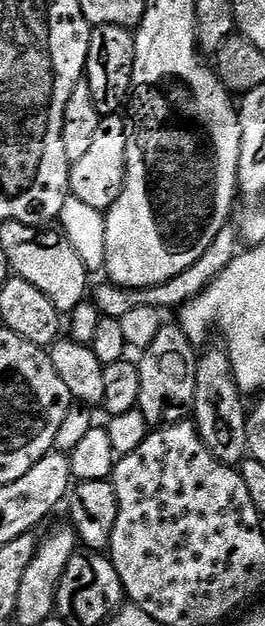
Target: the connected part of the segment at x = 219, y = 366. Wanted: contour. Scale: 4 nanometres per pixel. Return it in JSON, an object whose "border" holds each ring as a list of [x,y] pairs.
{"border":[[[227,349],[208,350],[205,354],[203,351],[196,364],[192,418],[206,448],[210,448],[215,458],[219,462],[225,462],[227,466],[243,463],[248,454],[246,424],[249,407],[244,406],[244,401],[246,398],[236,383],[234,368],[230,364]]]}

